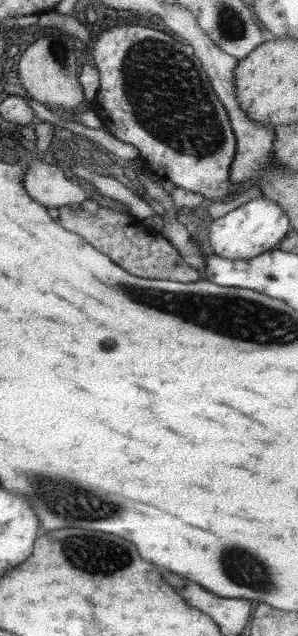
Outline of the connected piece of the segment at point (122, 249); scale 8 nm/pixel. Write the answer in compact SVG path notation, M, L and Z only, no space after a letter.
M68 206L59 207L57 212L59 212L57 222L61 228L65 228L69 232L74 232L95 250L108 256L116 265L119 265L119 268L122 268L125 272L133 276L153 280L171 280L181 283L195 283L199 281L198 272L183 262L178 252L164 239L161 233L147 229L141 221L131 215L105 210L101 206L97 206L97 213L94 216L85 211L72 210Z

